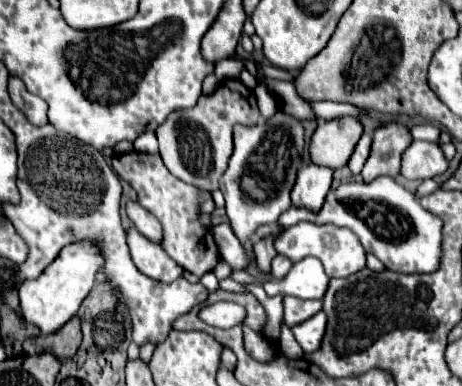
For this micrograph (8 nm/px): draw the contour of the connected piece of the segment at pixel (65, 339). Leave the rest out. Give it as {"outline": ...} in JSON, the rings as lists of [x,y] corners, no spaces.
{"outline":[[[74,316],[72,320],[68,320],[56,334],[50,336],[36,336],[36,338],[28,338],[24,342],[24,354],[34,356],[34,354],[42,354],[42,352],[50,352],[56,358],[60,358],[60,362],[72,358],[78,350],[82,342],[82,332],[80,332],[80,320]]]}

